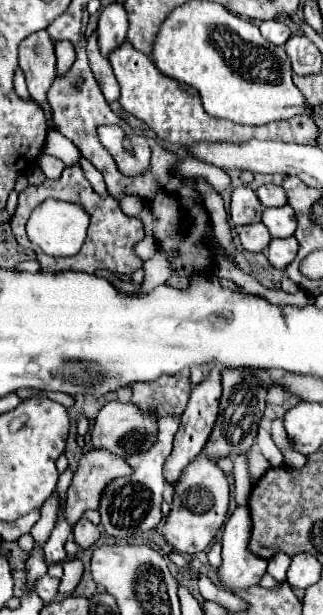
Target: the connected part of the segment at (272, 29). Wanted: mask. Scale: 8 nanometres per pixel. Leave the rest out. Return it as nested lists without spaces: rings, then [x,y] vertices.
[[[267,20],[267,22],[261,22],[259,28],[261,28],[263,38],[269,40],[269,42],[273,42],[273,44],[277,44],[277,46],[285,44],[285,42],[289,40],[289,36],[291,36],[289,26],[287,26],[285,22],[279,22],[279,20]]]

